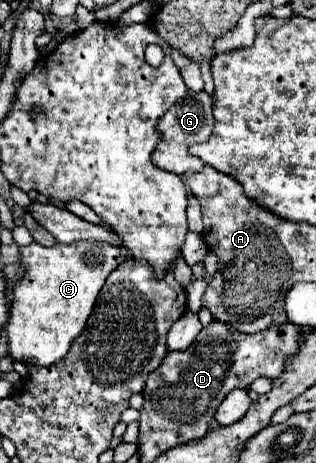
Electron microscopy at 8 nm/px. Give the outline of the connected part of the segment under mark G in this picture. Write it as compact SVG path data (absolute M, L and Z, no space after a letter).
M201 91L201 93L189 93L185 99L179 99L159 121L159 129L163 133L161 143L157 145L155 153L153 153L153 163L159 169L165 171L173 171L177 175L183 175L185 171L201 171L201 167L205 167L205 163L197 157L193 157L189 153L189 147L193 143L201 143L207 141L211 131L213 131L215 119L213 119L213 99Z

